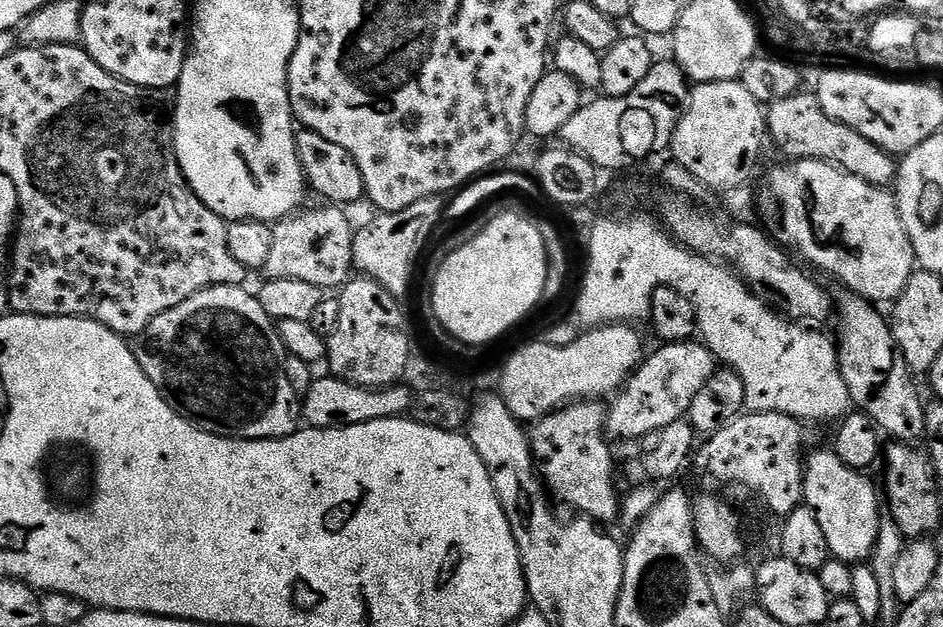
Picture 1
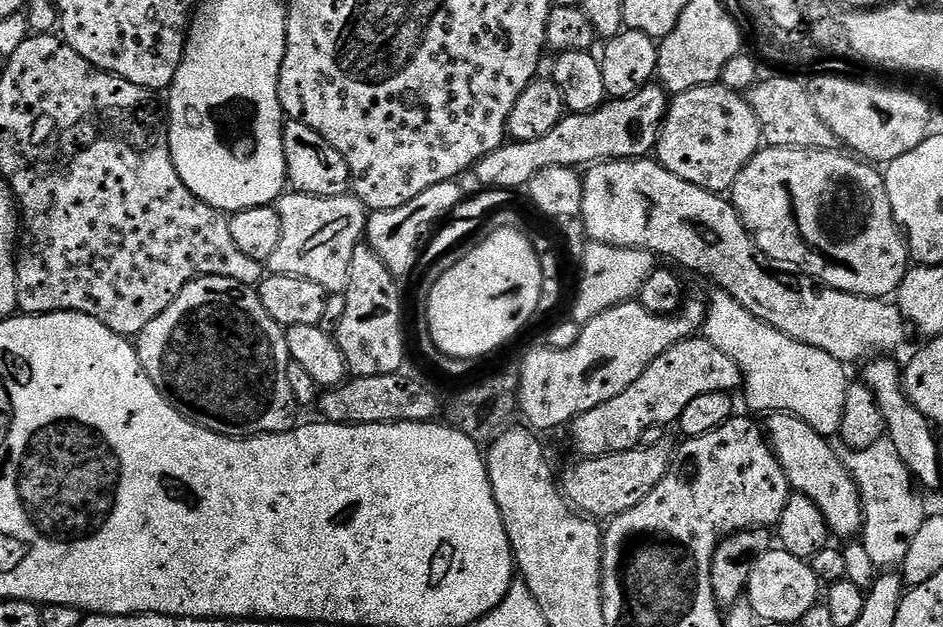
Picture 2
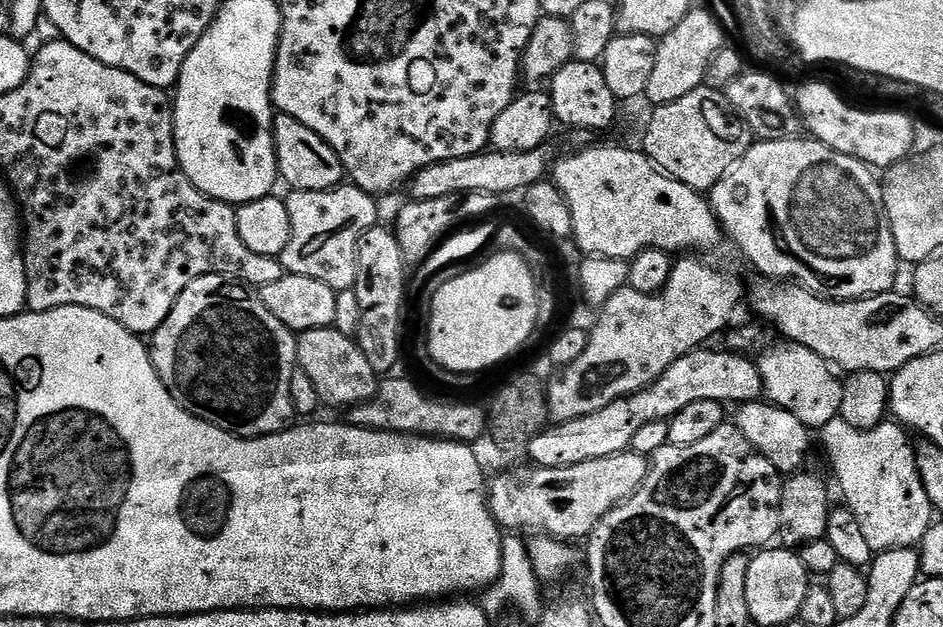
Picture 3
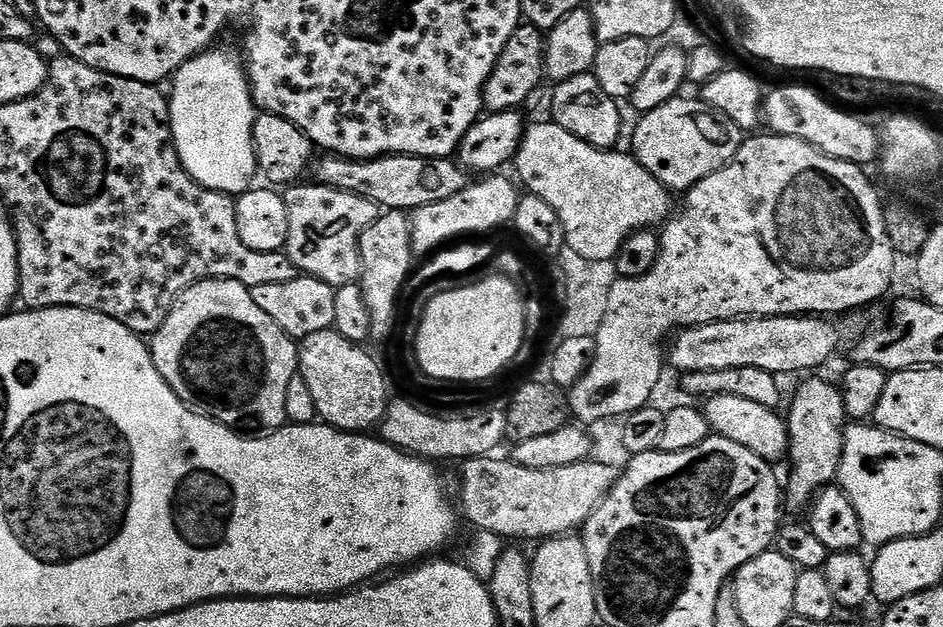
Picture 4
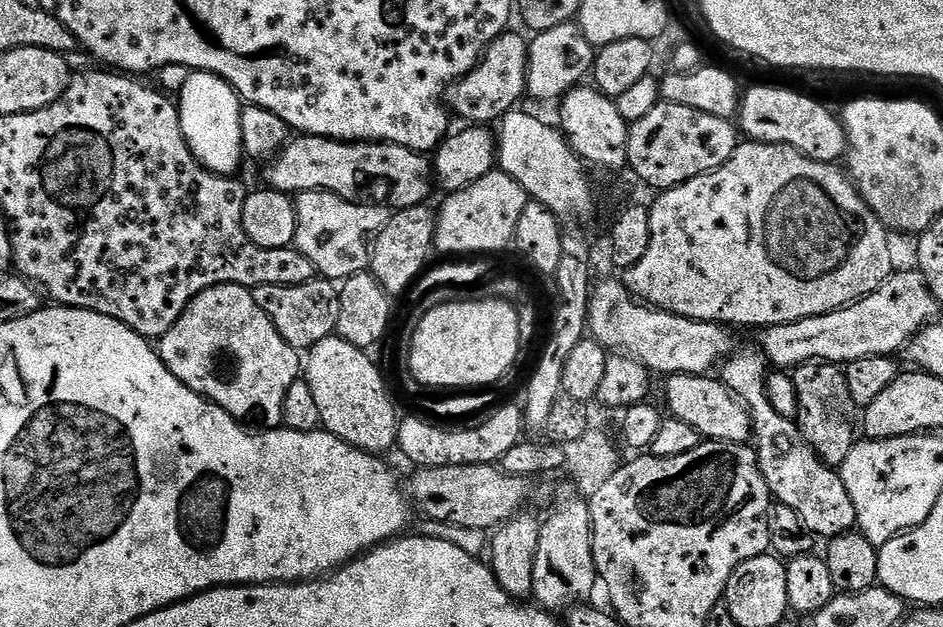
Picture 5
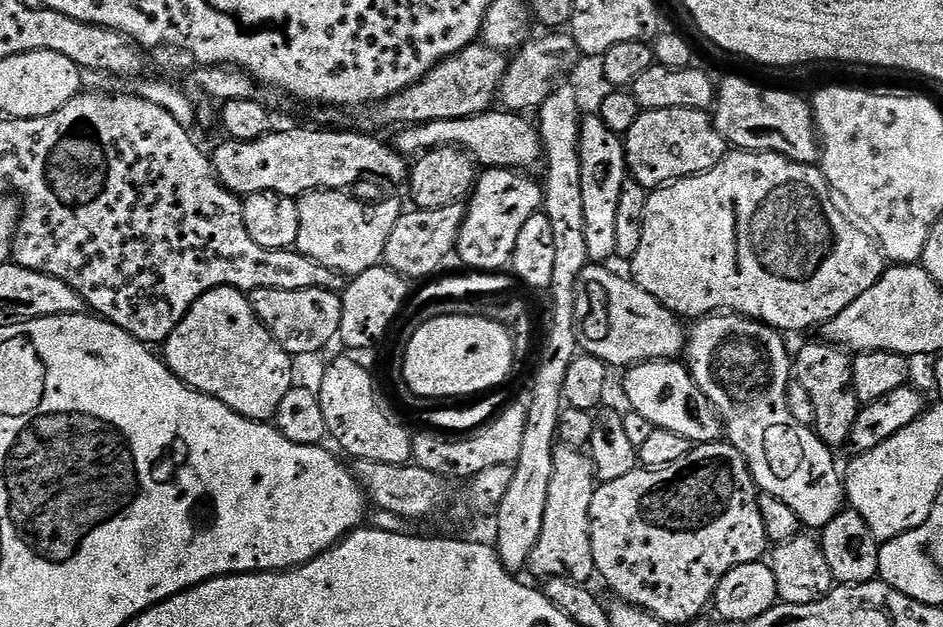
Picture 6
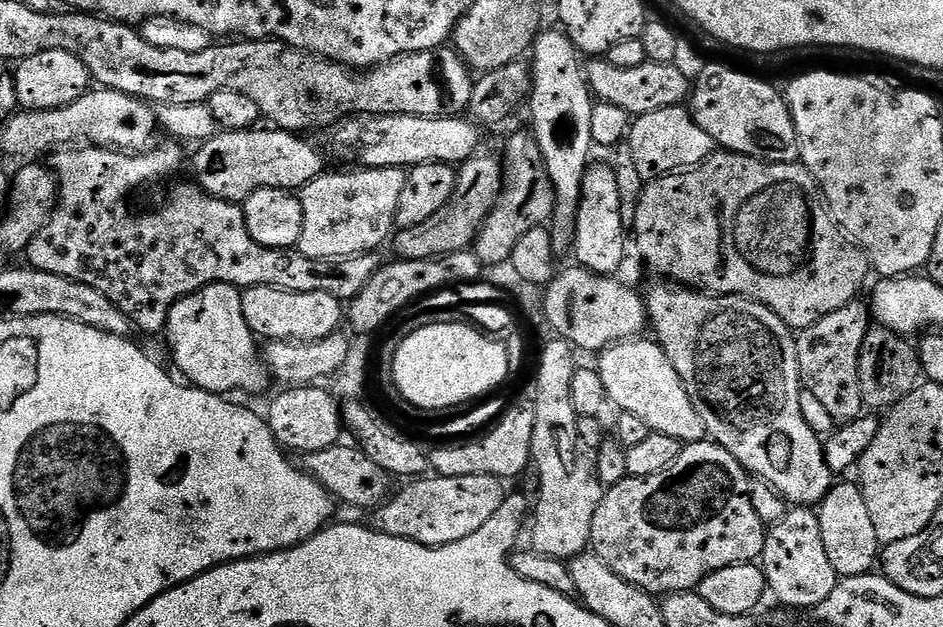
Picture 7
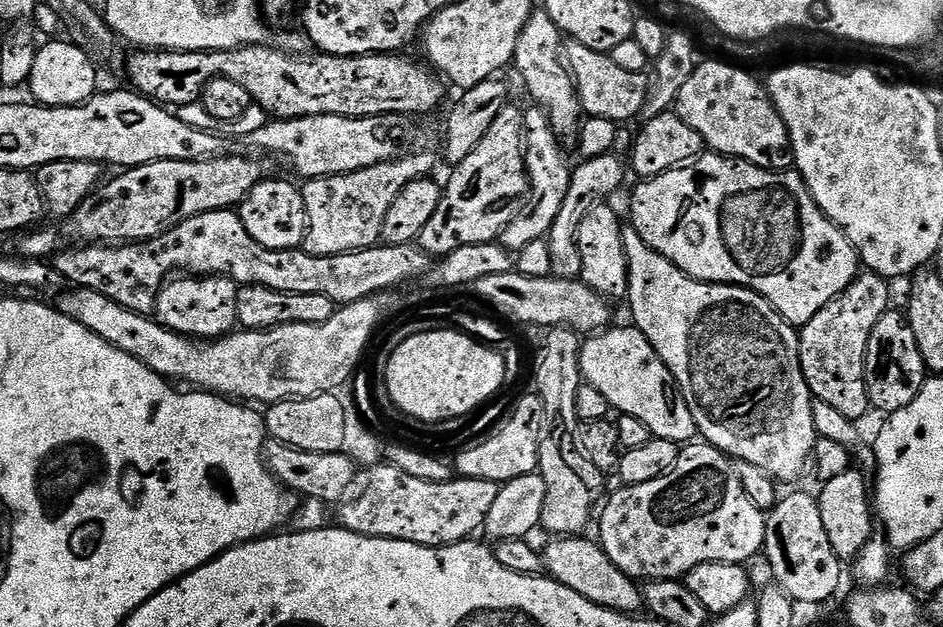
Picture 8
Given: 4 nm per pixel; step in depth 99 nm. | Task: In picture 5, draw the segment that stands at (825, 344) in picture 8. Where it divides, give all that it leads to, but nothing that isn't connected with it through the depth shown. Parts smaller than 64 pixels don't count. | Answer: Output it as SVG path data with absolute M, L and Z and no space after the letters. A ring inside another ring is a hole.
M823 362L801 364L791 373L798 390L795 422L800 427L802 438L814 449L823 464L834 469L839 469L846 462L850 450L858 443L858 409L850 398L850 386L844 373L841 365Z

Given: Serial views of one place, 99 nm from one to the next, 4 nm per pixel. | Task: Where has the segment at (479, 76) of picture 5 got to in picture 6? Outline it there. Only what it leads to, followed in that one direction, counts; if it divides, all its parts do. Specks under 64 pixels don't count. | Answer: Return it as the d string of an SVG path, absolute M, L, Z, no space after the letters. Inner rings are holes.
M483 42L466 46L458 54L431 68L417 84L411 84L390 98L379 100L377 104L365 104L355 113L355 127L359 131L376 134L381 131L379 128L395 129L397 126L481 116L497 103L500 83L504 80L508 62L509 57L503 51Z

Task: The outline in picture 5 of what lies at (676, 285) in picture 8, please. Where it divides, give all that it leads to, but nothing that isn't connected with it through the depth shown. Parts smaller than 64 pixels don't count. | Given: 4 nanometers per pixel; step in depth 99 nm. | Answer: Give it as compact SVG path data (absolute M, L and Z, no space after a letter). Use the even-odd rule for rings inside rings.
M733 351L723 361L718 376L752 417L756 460L760 463L768 488L779 503L790 506L790 510L794 510L794 514L802 518L813 537L831 538L853 531L856 528L854 502L850 502L850 494L846 494L846 486L839 471L821 462L818 454L802 438L795 420L782 418L782 414L774 410L766 383L770 375L770 365L765 360L763 351L755 351Z

